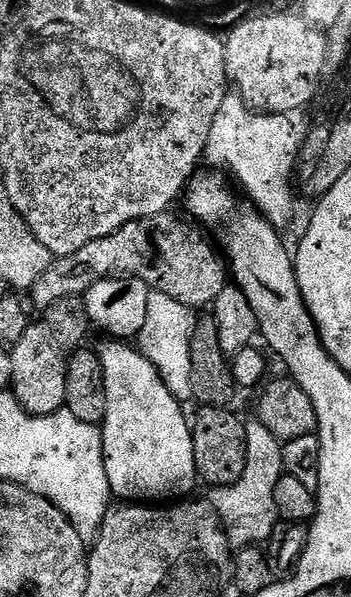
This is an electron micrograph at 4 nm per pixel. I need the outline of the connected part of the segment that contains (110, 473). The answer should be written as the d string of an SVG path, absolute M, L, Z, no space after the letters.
M103 341L97 347L97 354L101 361L101 369L105 377L105 417L101 424L103 433L103 456L105 457L105 477L109 477L112 496L119 501L130 501L140 505L159 505L164 501L183 501L192 494L195 483L197 484L197 472L195 469L195 454L193 453L193 437L191 436L191 423L183 416L180 400L173 397L173 393L165 385L165 381L159 376L159 370L143 356L143 352L136 349L127 341Z

